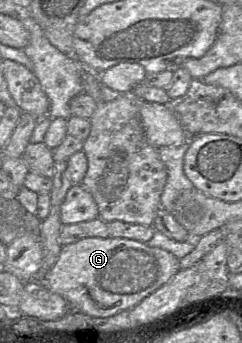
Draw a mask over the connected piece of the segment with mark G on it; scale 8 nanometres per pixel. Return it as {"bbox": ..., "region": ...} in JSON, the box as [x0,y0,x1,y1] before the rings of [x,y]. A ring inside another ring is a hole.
{"bbox":[33,238,180,318],"region":[[[84,238],[62,247],[56,263],[48,272],[39,274],[33,280],[41,281],[50,291],[64,298],[71,311],[105,318],[130,310],[165,285],[180,270],[180,259],[166,250],[146,243],[125,238]]]}

